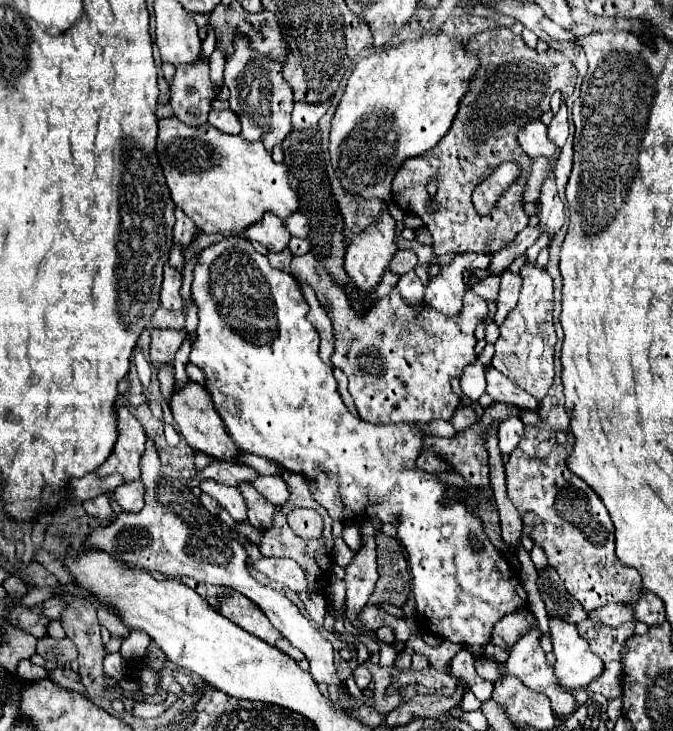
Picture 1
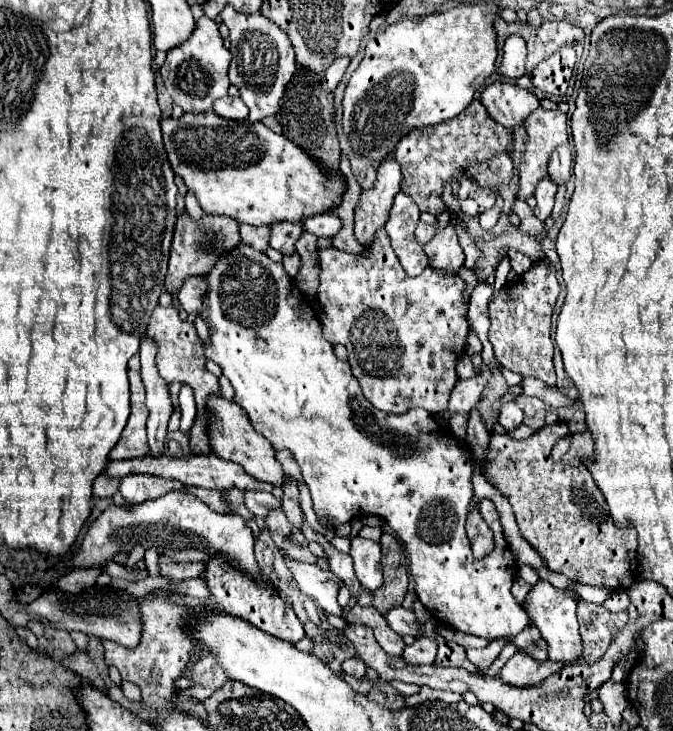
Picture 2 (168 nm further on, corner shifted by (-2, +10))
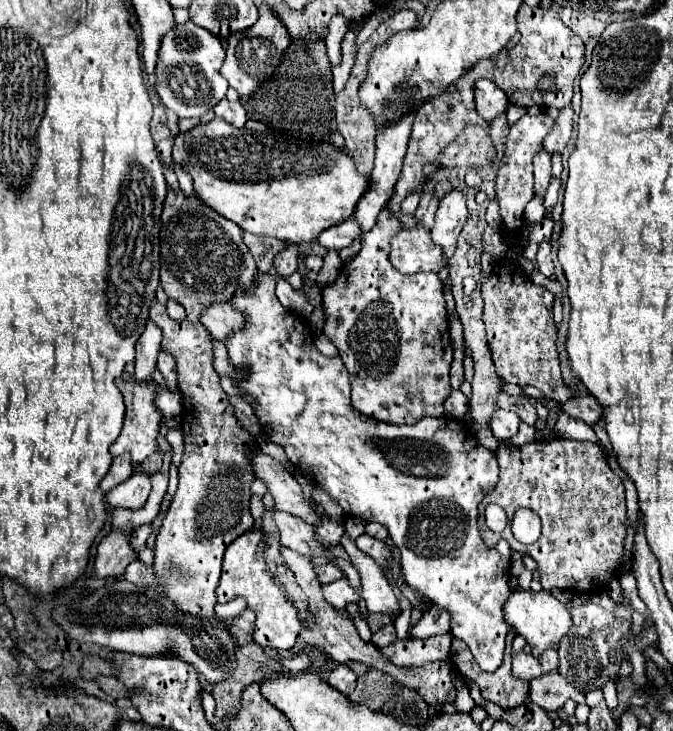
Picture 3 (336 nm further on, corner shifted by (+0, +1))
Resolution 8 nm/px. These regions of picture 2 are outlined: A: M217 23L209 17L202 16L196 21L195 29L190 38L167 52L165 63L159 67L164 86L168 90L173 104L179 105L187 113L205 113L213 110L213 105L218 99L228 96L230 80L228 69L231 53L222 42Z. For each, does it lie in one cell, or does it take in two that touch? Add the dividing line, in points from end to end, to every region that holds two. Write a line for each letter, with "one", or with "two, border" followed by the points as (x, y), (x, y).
A: one

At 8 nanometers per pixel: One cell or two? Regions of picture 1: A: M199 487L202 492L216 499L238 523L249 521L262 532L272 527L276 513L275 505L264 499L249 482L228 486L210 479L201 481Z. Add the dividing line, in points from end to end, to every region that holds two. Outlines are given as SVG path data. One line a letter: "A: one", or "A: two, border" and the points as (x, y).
A: two, border (237, 485), (245, 500), (248, 520)

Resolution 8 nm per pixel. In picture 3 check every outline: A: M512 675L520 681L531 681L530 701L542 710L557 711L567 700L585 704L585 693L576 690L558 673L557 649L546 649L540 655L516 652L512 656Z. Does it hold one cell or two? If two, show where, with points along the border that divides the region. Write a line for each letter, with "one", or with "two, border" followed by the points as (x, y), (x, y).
A: two, border (557, 669), (553, 669), (530, 680)

